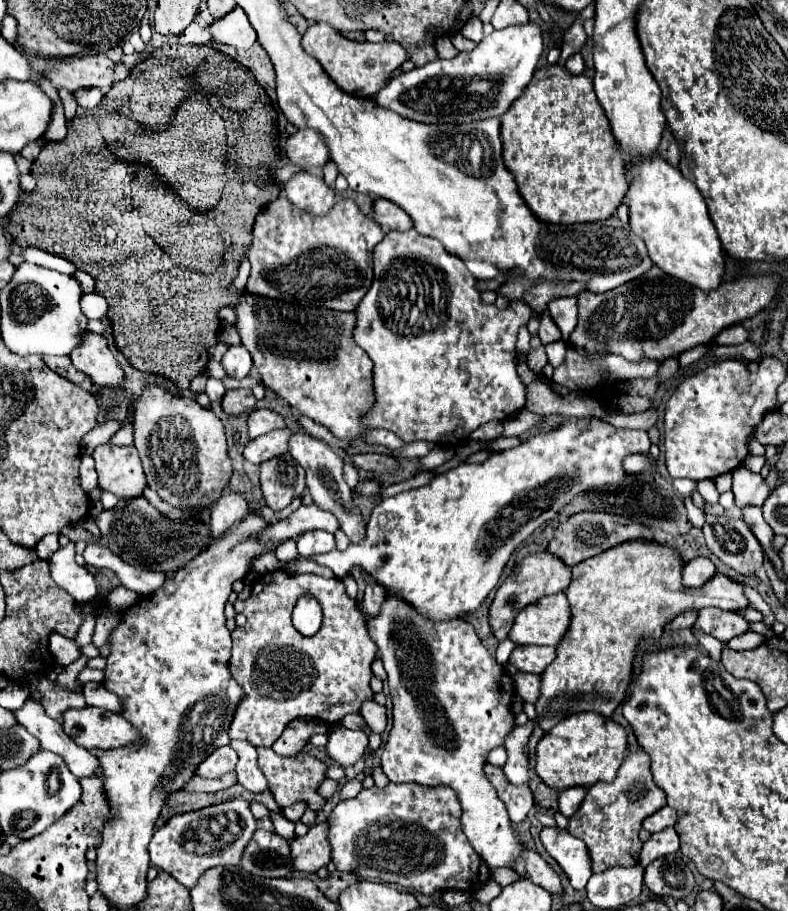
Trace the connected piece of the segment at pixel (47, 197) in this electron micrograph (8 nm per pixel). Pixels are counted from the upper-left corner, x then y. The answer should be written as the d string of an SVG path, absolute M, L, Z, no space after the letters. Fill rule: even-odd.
M196 94L196 98L188 98L188 102L184 102L184 106L180 106L180 110L176 110L176 112L162 112L150 126L136 126L136 122L132 122L132 118L124 118L124 114L114 114L110 104L98 104L94 110L78 108L76 116L72 120L68 120L66 138L60 142L46 142L44 144L42 152L38 154L38 158L32 164L32 174L36 178L36 190L32 190L30 194L22 194L22 202L10 214L8 232L12 234L14 242L20 248L32 246L32 248L40 248L40 250L46 250L50 254L62 256L62 258L74 262L78 266L78 270L88 272L96 280L96 292L102 294L110 304L108 318L112 320L116 346L130 360L130 364L142 372L154 372L154 374L168 376L182 390L186 390L190 386L192 378L196 374L204 372L204 368L208 364L206 350L218 342L218 332L220 332L218 310L224 306L234 308L240 304L244 290L230 290L230 286L238 274L238 266L242 262L242 256L246 254L246 250L250 246L254 218L260 214L260 210L268 202L274 200L274 196L242 196L242 170L240 170L240 164L234 162L226 124L220 120L220 114L216 114L216 110L212 110L212 106L208 106L208 98L204 98L204 94ZM118 124L130 124L128 146L122 144L118 136L114 138L118 142L108 142L108 138L106 138L106 130L112 130L118 134L122 132L122 128L116 128ZM124 158L140 158L140 162L132 164ZM168 178L174 178L176 182L168 184ZM154 306L166 308L166 320L156 320L156 316L152 312Z

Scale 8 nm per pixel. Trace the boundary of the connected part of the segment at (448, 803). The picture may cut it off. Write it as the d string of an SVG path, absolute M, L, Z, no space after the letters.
M388 784L386 788L364 788L356 798L350 800L342 800L328 816L328 842L332 846L332 862L336 864L336 868L340 872L352 872L352 874L362 874L366 880L380 880L380 882L388 882L388 884L400 884L404 888L422 892L422 894L434 894L436 890L464 890L468 894L474 894L476 890L480 890L488 880L490 880L490 868L484 864L484 860L472 850L468 838L464 836L462 828L460 828L460 802L456 798L456 792L448 786L436 786L436 788L428 788L428 786L420 786L420 784Z

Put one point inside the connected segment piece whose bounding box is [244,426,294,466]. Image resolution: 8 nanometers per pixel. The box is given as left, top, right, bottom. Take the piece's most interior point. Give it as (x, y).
(274, 443)

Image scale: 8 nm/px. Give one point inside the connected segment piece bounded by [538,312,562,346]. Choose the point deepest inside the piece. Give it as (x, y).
(549, 332)

